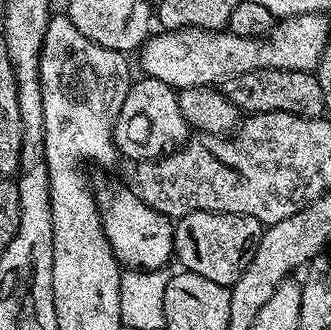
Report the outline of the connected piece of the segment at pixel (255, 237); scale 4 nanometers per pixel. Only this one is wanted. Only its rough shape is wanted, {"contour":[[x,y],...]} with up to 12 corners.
{"contour":[[194,212],[174,221],[174,259],[231,287],[265,226]]}

